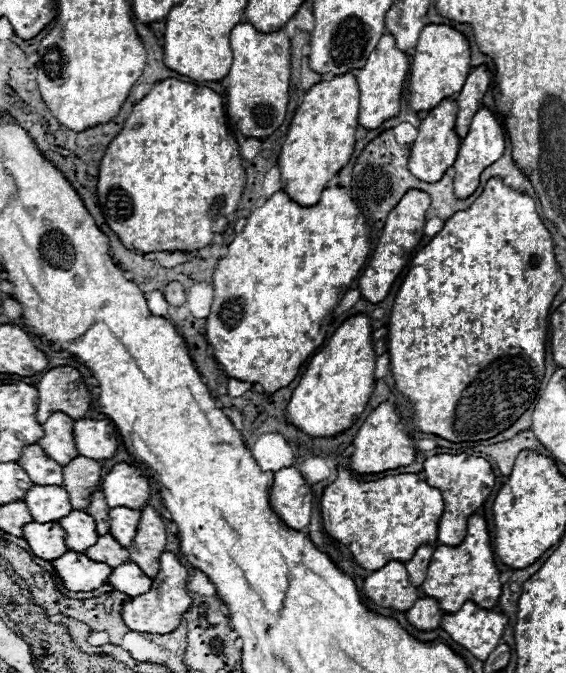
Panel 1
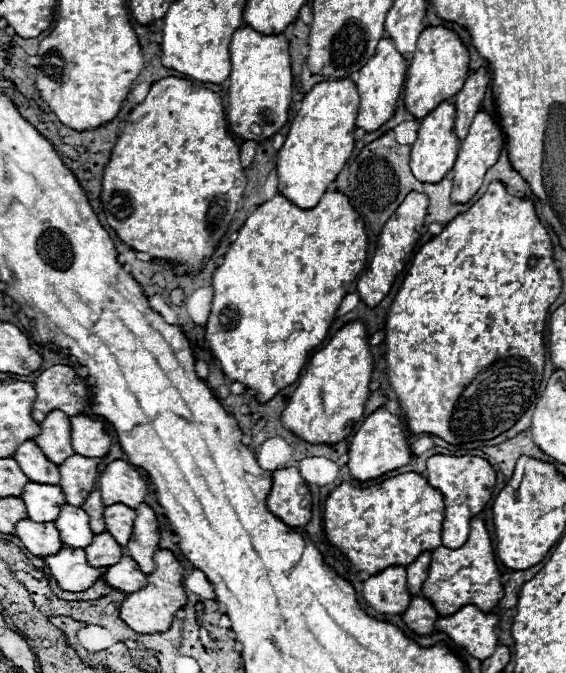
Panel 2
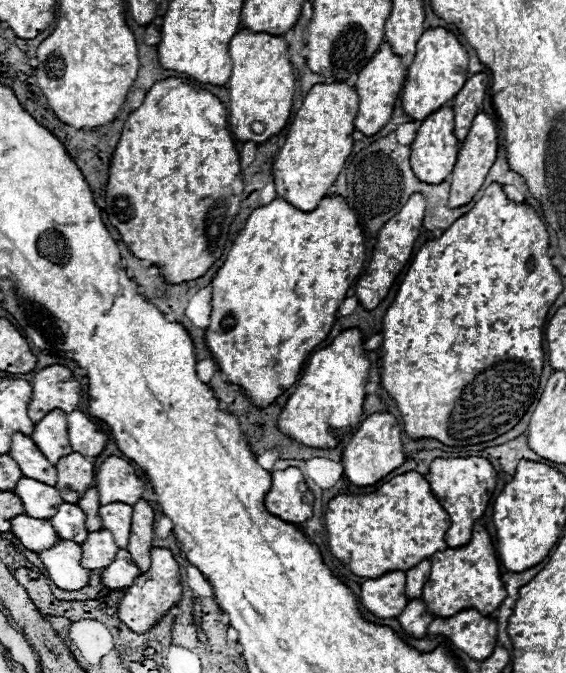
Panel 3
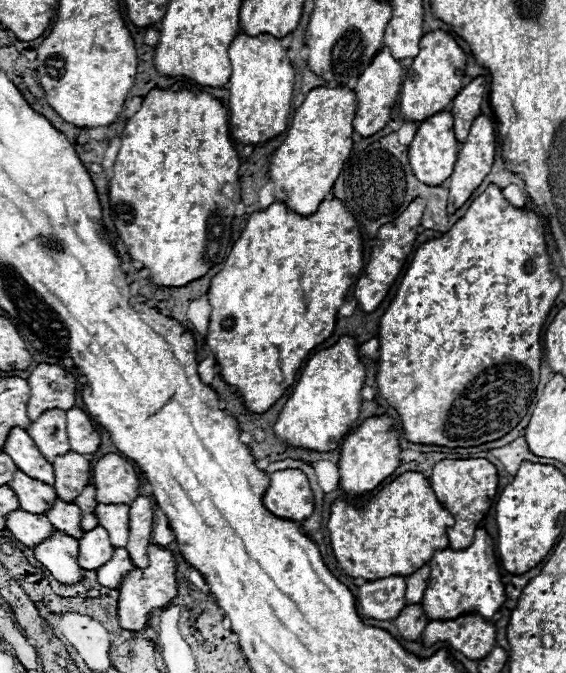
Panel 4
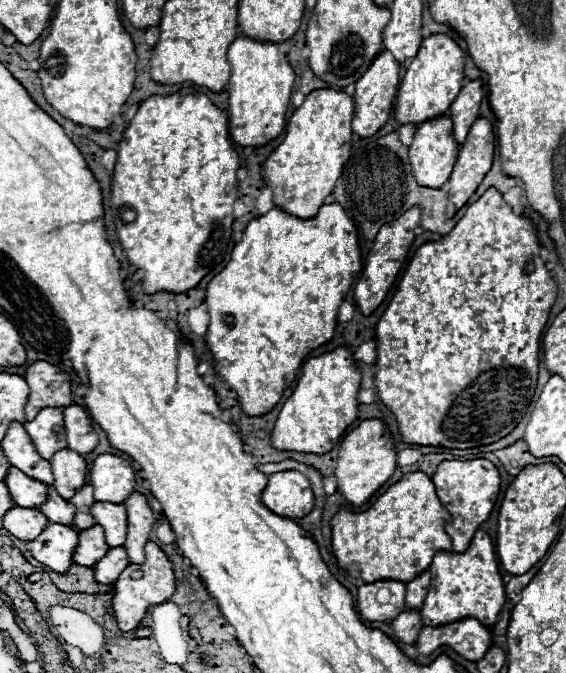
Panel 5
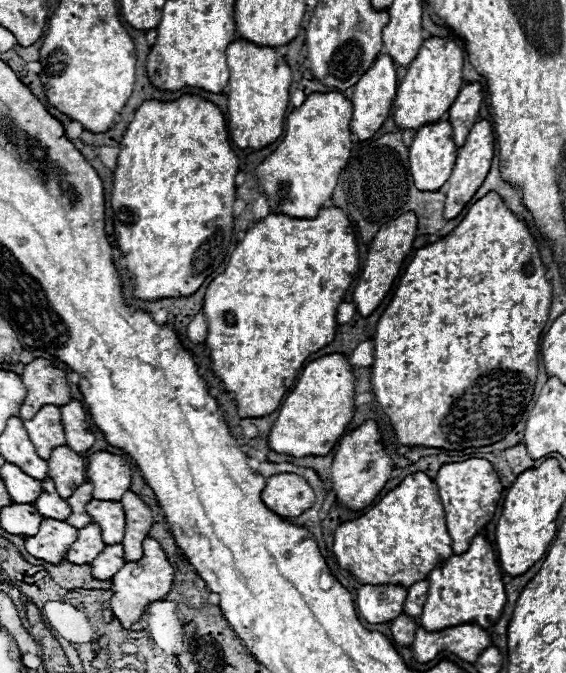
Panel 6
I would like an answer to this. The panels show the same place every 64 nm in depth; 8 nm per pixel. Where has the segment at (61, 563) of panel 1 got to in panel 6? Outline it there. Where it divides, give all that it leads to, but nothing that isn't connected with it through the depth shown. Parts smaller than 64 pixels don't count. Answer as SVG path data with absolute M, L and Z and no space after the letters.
M44 518L40 522L40 530L34 536L26 536L26 550L40 560L58 564L64 560L64 552L70 548L72 540L76 540L78 530L64 520Z

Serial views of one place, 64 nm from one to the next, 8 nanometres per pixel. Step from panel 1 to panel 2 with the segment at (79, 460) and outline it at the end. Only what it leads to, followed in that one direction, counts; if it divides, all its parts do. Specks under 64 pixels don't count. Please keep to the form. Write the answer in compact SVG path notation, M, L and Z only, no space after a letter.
M74 454L66 458L60 466L60 488L66 496L66 502L72 506L82 506L88 492L96 490L96 478L98 478L98 464L94 458L86 458L80 454Z

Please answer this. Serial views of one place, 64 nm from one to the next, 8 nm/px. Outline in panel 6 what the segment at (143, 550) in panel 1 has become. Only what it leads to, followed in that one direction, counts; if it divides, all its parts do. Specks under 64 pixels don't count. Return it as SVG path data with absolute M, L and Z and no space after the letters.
M132 490L124 492L120 502L126 514L126 532L122 540L124 558L126 562L136 562L142 558L142 542L148 538L148 532L152 528L152 512L146 502Z

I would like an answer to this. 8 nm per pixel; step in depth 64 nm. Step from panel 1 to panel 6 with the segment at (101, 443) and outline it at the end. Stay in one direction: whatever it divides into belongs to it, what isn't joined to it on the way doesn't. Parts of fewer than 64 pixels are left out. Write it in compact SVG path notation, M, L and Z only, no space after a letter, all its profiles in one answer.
M70 400L68 404L60 406L62 414L62 428L66 436L66 446L74 452L86 452L94 444L94 434L88 430L86 410L80 400Z

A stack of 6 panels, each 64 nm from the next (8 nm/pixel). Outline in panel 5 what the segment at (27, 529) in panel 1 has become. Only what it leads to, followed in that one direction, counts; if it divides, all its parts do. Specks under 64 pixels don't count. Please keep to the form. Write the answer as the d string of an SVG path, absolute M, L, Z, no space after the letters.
M14 506L4 514L2 528L6 528L12 536L24 542L30 542L44 530L44 524L48 524L48 520L40 510Z

